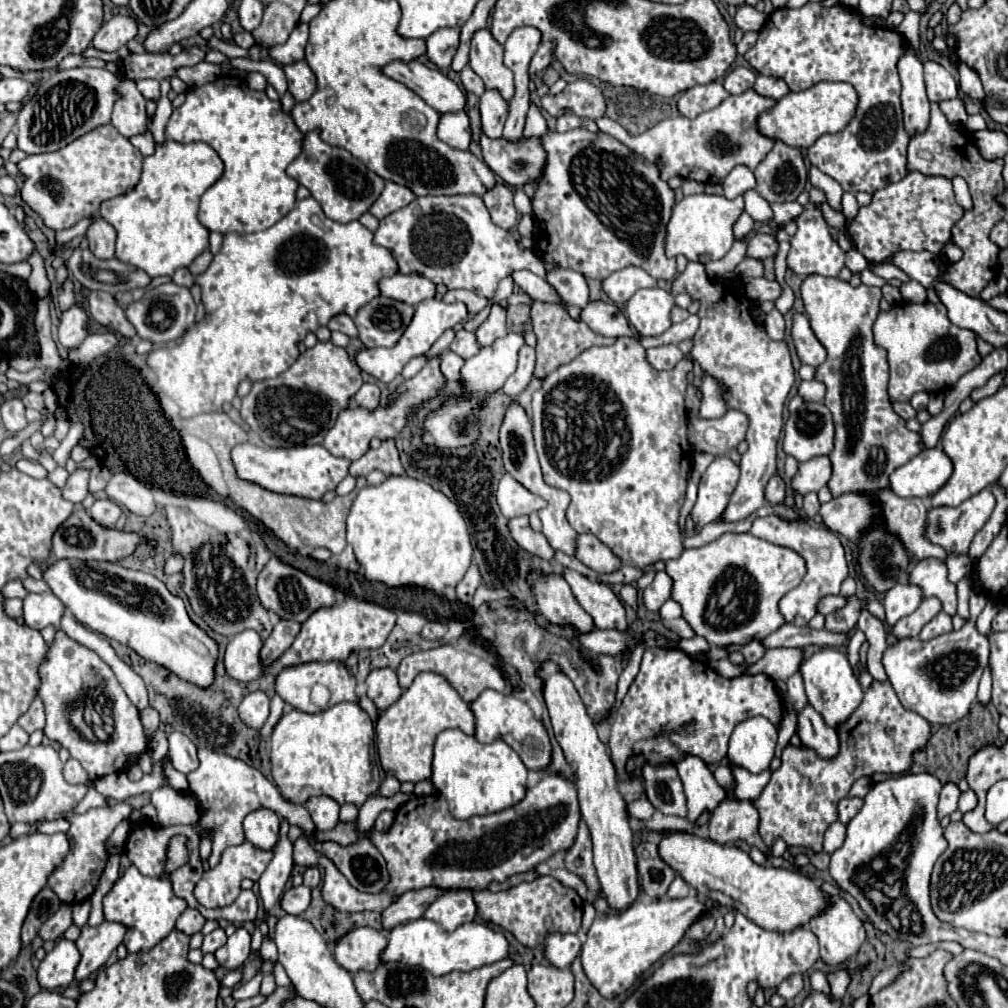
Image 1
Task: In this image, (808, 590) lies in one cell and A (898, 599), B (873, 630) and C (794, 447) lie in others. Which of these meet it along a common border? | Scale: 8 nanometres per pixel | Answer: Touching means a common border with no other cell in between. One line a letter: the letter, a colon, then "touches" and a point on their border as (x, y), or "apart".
A: apart
B: apart
C: apart

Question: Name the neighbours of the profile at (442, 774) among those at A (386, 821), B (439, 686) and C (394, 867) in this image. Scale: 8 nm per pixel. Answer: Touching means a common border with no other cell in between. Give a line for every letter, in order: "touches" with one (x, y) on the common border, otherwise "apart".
A: apart
B: touches (436, 739)
C: touches (476, 815)

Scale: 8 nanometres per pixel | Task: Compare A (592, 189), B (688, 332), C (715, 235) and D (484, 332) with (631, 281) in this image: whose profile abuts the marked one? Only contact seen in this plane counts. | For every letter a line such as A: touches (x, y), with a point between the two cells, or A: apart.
A: touches (636, 266)
B: apart
C: apart
D: apart

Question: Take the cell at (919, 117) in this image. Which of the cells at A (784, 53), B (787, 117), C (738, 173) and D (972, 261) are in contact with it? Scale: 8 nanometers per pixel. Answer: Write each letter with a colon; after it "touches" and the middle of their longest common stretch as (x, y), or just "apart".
A: touches (901, 90)
B: apart
C: apart
D: touches (927, 122)

